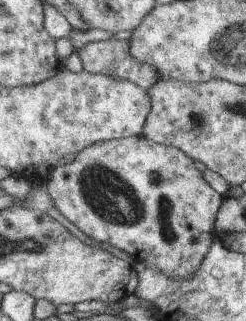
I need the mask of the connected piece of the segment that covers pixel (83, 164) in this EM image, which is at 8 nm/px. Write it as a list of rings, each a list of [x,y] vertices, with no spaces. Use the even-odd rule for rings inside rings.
[[[145,135],[119,140],[106,140],[105,142],[95,143],[82,150],[76,155],[76,159],[71,164],[62,165],[53,170],[46,184],[49,187],[53,204],[66,216],[66,219],[69,219],[86,236],[98,242],[110,243],[114,247],[129,253],[135,259],[136,263],[144,262],[145,264],[154,266],[173,280],[189,280],[201,268],[217,237],[215,227],[224,199],[218,191],[214,191],[210,187],[210,183],[204,179],[202,172],[198,171],[198,167],[196,167],[196,163],[193,160],[194,158],[185,151],[182,151],[181,148],[164,144],[161,141],[150,140]]]

